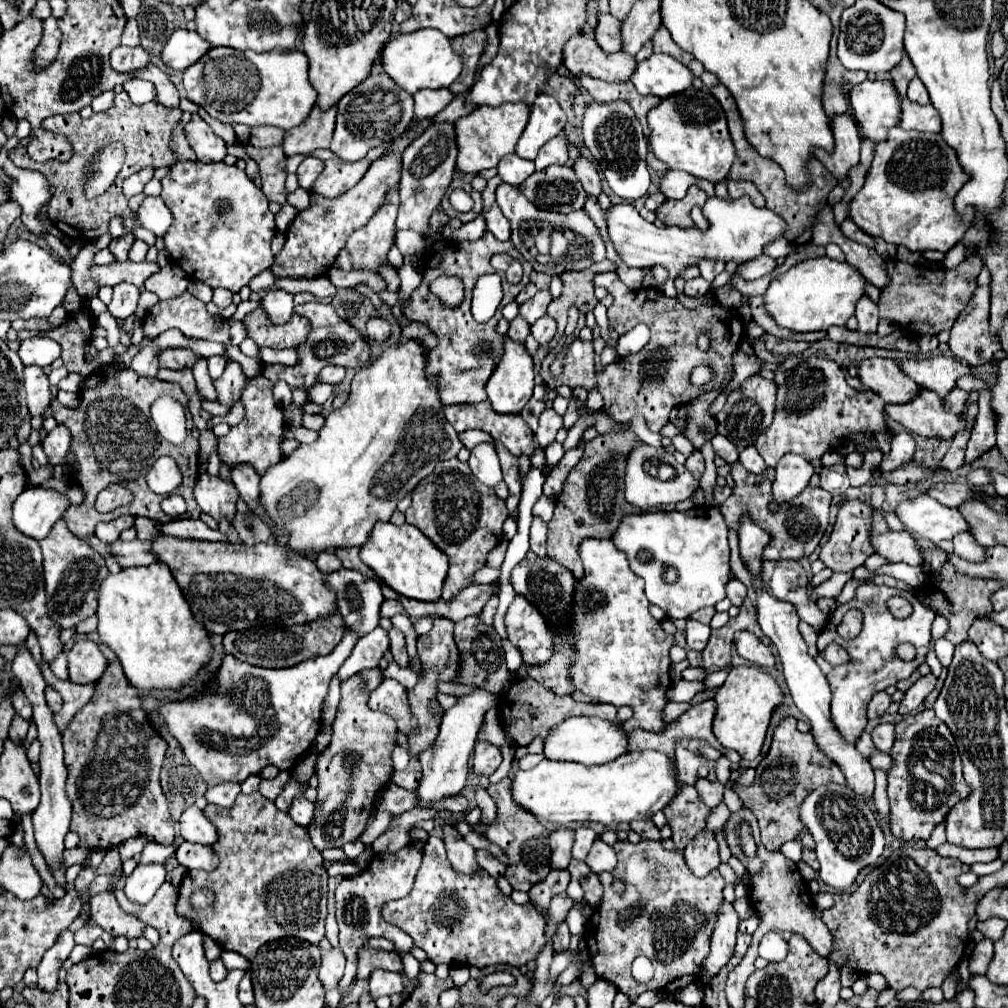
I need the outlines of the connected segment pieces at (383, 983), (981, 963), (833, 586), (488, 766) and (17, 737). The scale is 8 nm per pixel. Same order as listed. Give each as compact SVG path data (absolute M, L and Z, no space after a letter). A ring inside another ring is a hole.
M373 970L373 974L369 976L369 994L373 996L373 1000L377 1000L379 996L391 996L391 994L399 994L403 988L401 976L397 972L389 972L389 970Z
M983 938L981 942L975 944L975 950L973 950L971 958L969 958L971 974L985 974L991 958L993 958L993 940Z
M833 574L829 580L825 580L821 586L819 586L819 590L815 590L815 594L811 594L811 598L815 600L815 598L835 598L835 596L839 596L841 594L841 590L843 590L843 586L845 586L845 582L847 580L851 580L851 574Z
M481 742L475 744L473 770L477 774L493 774L499 768L501 760L503 760L503 756L501 756L501 750L497 746L483 746Z
M15 714L11 728L9 728L9 738L15 740L15 742L21 742L23 738L27 738L27 730L29 730L29 722L23 716Z

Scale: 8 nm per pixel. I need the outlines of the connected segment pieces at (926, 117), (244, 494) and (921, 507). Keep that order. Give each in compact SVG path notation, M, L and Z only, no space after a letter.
M907 98L901 100L901 122L903 130L923 130L923 132L939 132L939 114L927 104L919 106Z
M237 464L231 468L233 484L239 492L239 496L245 500L245 504L255 510L257 514L263 514L257 500L259 500L259 474L253 470L251 464Z
M927 494L901 500L895 506L895 516L901 520L907 534L931 540L935 544L941 540L951 540L957 532L969 530L957 508L943 506Z

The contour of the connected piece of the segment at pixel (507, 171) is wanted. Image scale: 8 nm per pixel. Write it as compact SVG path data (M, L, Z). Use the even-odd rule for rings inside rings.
M507 154L497 164L499 176L503 182L511 186L519 186L523 180L527 180L535 172L535 164L531 160L523 160L517 154Z

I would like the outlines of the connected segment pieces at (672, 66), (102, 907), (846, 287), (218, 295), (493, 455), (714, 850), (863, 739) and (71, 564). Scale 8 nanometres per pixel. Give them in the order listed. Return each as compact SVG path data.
M651 54L637 62L631 78L639 94L653 94L659 98L683 92L691 86L691 70L669 54Z
M113 892L95 894L89 902L91 902L91 920L105 932L125 938L139 938L143 934L145 924L139 918L123 912Z
M827 256L809 258L785 274L771 280L763 294L763 306L777 326L793 332L815 332L827 330L829 326L845 326L847 318L855 312L855 302L865 294L865 278L857 268L847 262L837 262Z
M213 290L213 302L221 310L231 304L231 298L233 298L233 292L229 292L229 290Z
M475 446L471 450L469 468L471 468L473 476L489 488L495 488L497 484L503 482L499 458L497 458L497 452L493 446Z
M703 830L699 832L683 850L685 860L691 868L691 872L695 872L695 876L705 876L707 872L715 870L719 866L719 848L717 848L717 840L713 836L711 830Z
M866 731L863 732L863 734L861 734L861 736L859 737L859 740L857 740L855 745L856 745L856 748L858 749L858 751L864 757L866 757L868 759L870 758L870 756L876 749L873 741L872 741L871 734Z
M59 520L53 526L53 530L47 538L39 540L39 546L43 550L47 612L59 628L73 628L81 620L93 616L97 610L95 590L99 588L99 582L103 582L103 578L109 574L105 560L93 548L89 548L83 540L73 536L67 530L63 520Z

